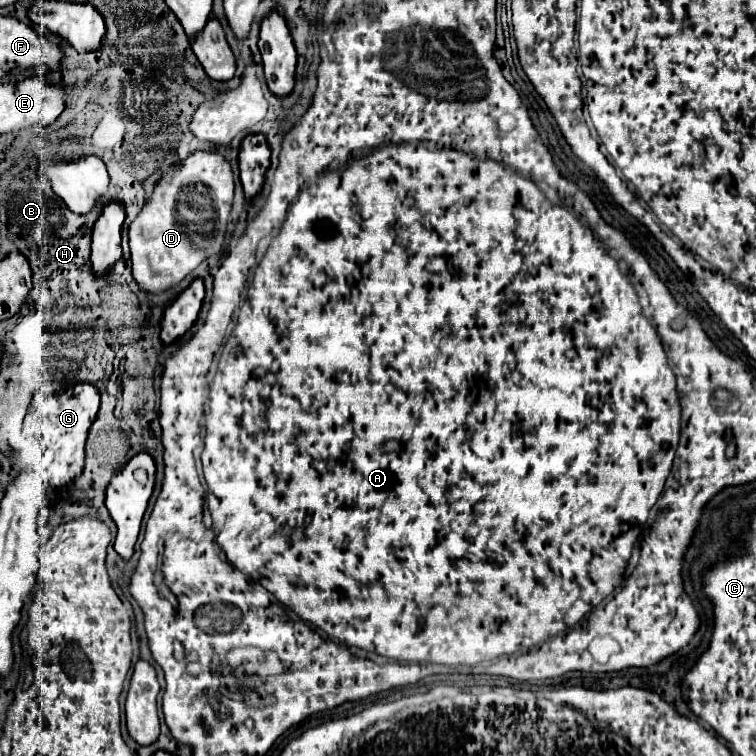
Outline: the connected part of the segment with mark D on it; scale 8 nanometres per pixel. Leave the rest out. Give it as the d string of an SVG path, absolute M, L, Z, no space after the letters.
M197 151L165 173L143 211L129 225L133 279L143 293L165 293L179 285L225 243L233 203L233 171L217 153Z

